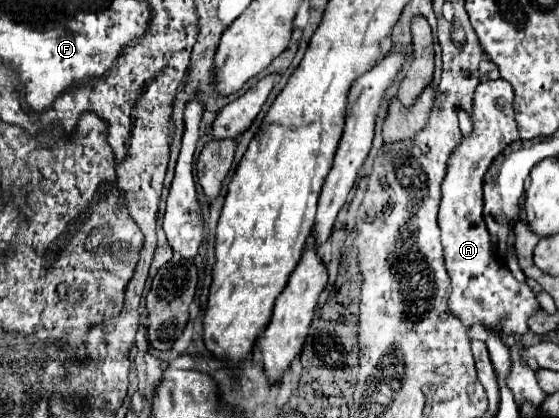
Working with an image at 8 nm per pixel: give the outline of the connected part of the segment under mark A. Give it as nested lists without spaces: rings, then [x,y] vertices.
[[[504,79],[482,81],[474,93],[474,131],[468,139],[452,151],[448,161],[448,173],[442,181],[442,203],[438,211],[438,225],[442,231],[442,245],[446,257],[446,269],[452,279],[450,283],[450,311],[458,315],[464,325],[498,325],[504,317],[502,333],[524,335],[528,331],[528,319],[540,311],[540,303],[526,283],[518,283],[510,269],[498,265],[490,251],[490,235],[482,215],[482,183],[490,163],[520,137],[516,131],[512,85]]]

